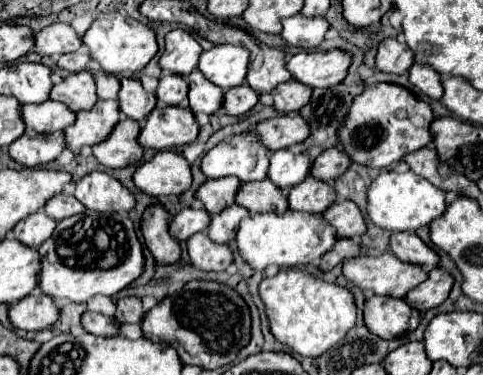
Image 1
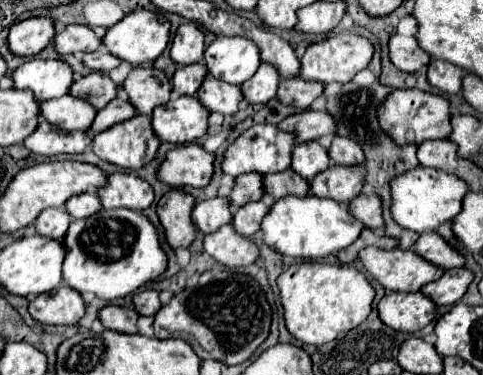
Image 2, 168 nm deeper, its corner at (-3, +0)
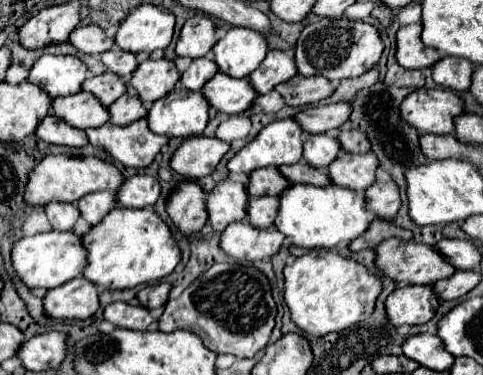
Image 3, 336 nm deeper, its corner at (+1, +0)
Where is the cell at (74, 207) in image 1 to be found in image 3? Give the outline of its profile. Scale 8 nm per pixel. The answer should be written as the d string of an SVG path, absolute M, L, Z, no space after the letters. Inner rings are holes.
M99 191L99 193L89 193L77 201L77 207L81 211L81 217L89 225L97 225L113 207L113 193L111 191Z

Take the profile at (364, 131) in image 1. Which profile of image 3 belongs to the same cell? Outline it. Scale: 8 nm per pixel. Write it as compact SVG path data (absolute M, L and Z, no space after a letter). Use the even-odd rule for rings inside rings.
M421 89L409 93L399 105L399 115L421 135L447 135L455 131L453 119L463 113L463 101L447 89Z

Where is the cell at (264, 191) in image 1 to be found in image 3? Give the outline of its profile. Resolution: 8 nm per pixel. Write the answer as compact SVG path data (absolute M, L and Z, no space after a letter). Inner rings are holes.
M305 163L285 165L285 167L279 167L279 171L293 185L295 183L307 183L307 185L315 185L315 187L325 187L325 185L331 183L325 171L317 171L313 167L305 167Z

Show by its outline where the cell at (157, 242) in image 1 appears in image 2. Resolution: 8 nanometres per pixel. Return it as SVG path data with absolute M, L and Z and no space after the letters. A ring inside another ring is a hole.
M171 189L161 197L157 205L157 215L161 219L161 225L165 227L167 243L173 249L189 247L197 235L197 225L191 217L193 207L195 197L181 189Z

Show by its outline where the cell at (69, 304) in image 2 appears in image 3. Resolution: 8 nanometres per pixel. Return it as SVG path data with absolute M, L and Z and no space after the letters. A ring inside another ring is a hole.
M75 277L65 285L49 289L43 309L51 319L89 319L99 309L99 287Z

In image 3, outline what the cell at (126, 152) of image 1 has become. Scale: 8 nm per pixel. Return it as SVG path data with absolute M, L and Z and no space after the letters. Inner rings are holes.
M147 119L133 121L125 127L103 125L97 129L87 129L85 133L93 147L105 149L115 161L135 169L151 165L155 155L169 141L167 137L153 135L153 131L147 127Z

